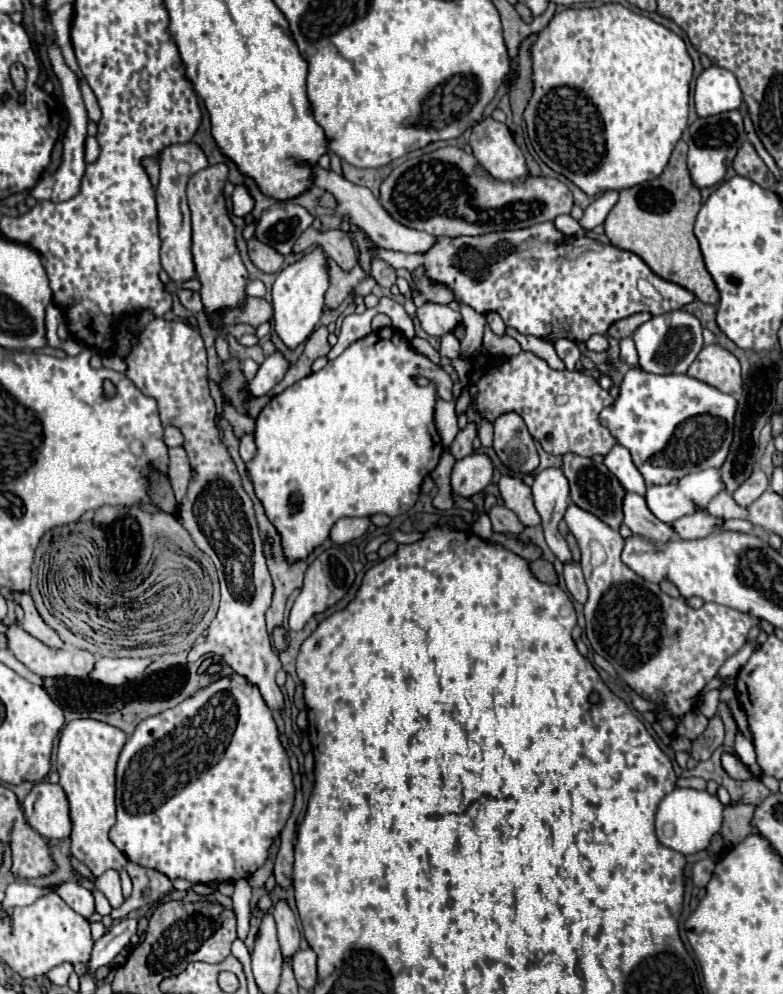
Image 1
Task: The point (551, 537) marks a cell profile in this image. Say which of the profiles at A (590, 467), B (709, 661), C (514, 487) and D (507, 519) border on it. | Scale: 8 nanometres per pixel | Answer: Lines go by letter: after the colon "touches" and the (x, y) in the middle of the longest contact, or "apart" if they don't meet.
A: touches (567, 483)
B: touches (565, 511)
C: touches (535, 506)
D: apart

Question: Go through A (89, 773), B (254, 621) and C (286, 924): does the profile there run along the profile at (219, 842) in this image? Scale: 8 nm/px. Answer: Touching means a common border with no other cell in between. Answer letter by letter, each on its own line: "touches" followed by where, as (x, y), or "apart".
A: touches (115, 806)
B: touches (257, 689)
C: apart

